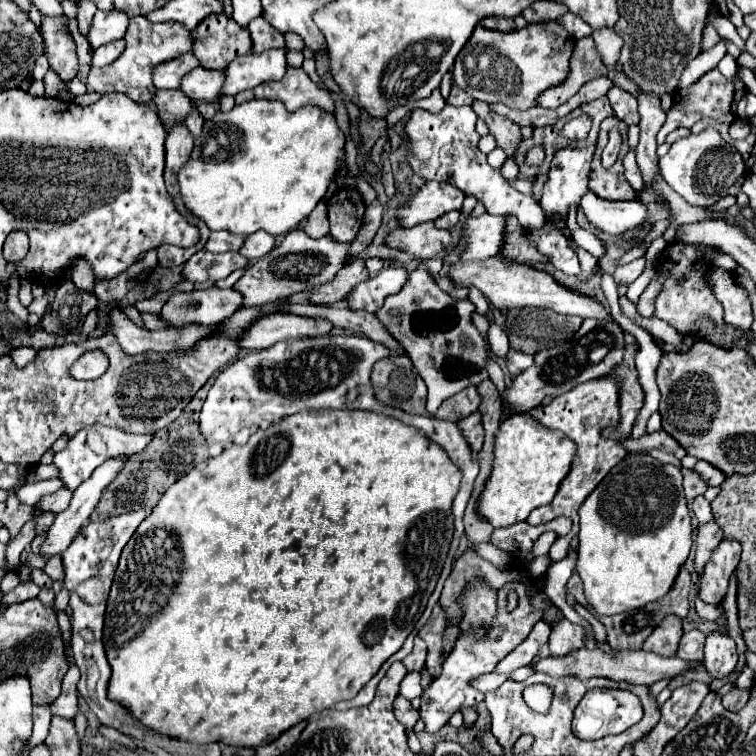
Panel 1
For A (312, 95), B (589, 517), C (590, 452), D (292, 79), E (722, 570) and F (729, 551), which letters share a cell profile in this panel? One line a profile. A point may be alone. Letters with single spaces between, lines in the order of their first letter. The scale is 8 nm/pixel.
A D
B
C
E F

